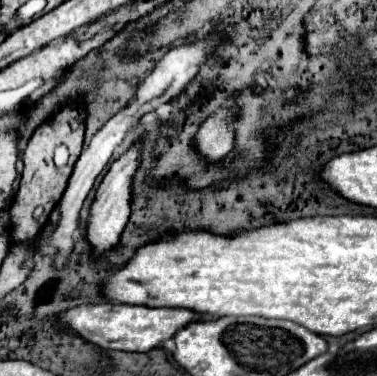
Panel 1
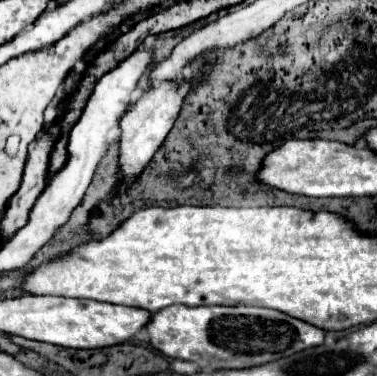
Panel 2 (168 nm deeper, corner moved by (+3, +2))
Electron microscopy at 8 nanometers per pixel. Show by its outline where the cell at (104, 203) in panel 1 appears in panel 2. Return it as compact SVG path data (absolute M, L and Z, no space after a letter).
M163 82L159 86L153 86L141 94L141 98L129 108L129 112L121 120L121 140L119 140L119 172L117 180L131 180L131 176L139 176L143 168L149 164L157 148L163 144L167 132L173 128L179 108L181 108L181 96L177 90L181 84L175 82Z

